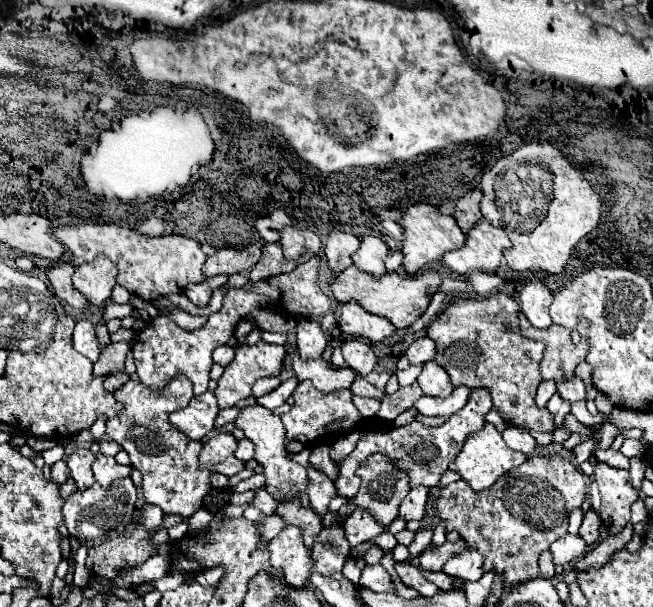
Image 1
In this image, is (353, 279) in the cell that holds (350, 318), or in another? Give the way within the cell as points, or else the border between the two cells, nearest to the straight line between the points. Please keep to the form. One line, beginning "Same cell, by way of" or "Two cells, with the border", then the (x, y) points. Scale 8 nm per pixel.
Two cells, with the border (338, 304), (356, 300), (356, 303), (361, 304), (367, 312), (384, 316), (398, 329)

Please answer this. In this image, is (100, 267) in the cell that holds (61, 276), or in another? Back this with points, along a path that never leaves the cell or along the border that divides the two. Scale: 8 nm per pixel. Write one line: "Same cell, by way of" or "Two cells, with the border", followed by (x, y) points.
Two cells, with the border (75, 265), (75, 271), (72, 277), (73, 286), (81, 294), (83, 294), (83, 296), (85, 296), (85, 298), (90, 302), (91, 307)

